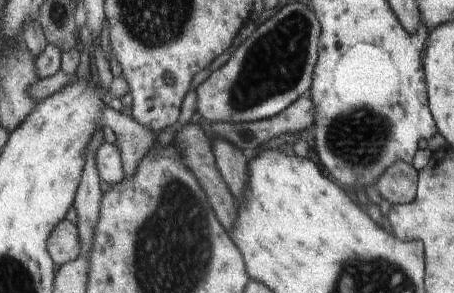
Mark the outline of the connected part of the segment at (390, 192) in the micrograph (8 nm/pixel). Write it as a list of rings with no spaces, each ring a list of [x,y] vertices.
[[[395,161],[375,181],[374,188],[380,197],[392,205],[410,203],[414,199],[417,171],[411,164]]]

